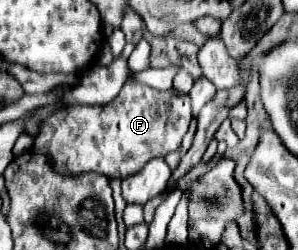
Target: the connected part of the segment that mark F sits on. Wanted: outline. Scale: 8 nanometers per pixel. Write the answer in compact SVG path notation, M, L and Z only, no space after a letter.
M129 79L111 103L57 109L35 137L35 147L49 151L57 171L97 171L123 179L141 171L149 159L175 151L191 117L189 95L177 95L173 89L159 91Z

